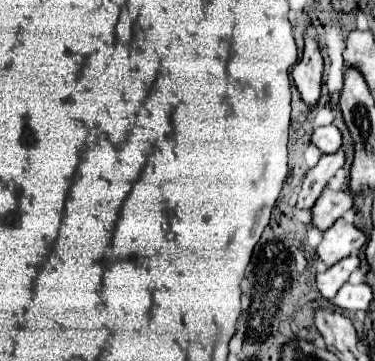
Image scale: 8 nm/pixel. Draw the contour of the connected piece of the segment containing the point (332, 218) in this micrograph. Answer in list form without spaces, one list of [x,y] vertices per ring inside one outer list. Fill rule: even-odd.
[[[325,189],[315,205],[311,207],[311,225],[319,231],[329,229],[347,209],[351,209],[353,197],[349,191],[331,191]]]

